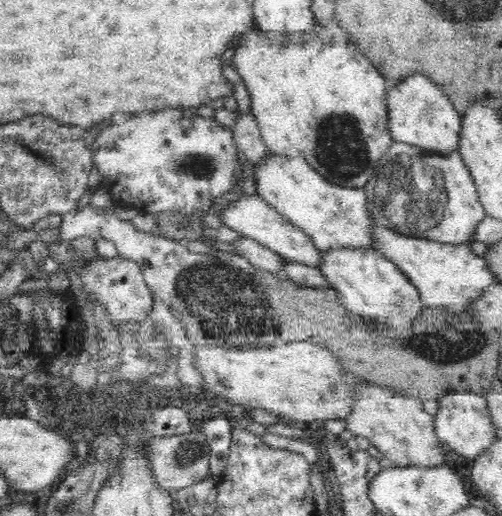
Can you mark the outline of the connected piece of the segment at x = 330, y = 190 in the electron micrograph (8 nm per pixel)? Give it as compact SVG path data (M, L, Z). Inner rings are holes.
M272 154L264 165L256 165L253 170L257 195L278 210L282 216L286 216L292 224L304 230L314 240L314 244L320 251L330 251L330 249L376 250L376 240L374 240L376 221L368 211L368 200L364 188L350 188L329 182L321 173L314 170L302 156L288 157Z

